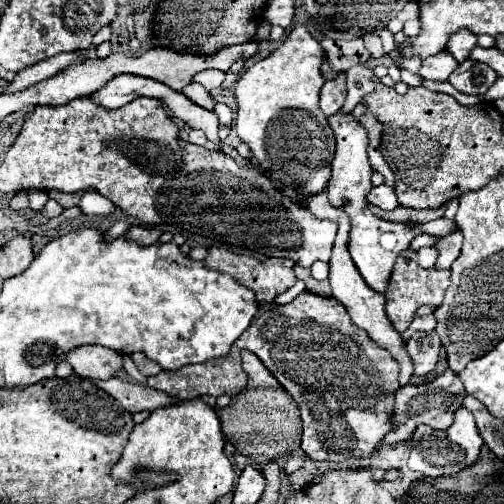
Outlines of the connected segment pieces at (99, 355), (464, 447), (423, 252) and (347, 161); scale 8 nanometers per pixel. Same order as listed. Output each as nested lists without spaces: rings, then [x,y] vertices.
[[[81,346],[67,354],[67,362],[81,378],[109,380],[123,368],[123,356],[105,346]]]
[[[461,408],[457,410],[457,418],[449,430],[429,430],[429,426],[419,426],[415,430],[411,456],[409,456],[409,468],[431,478],[451,476],[455,472],[461,472],[465,466],[471,466],[477,460],[481,446],[483,446],[483,440],[479,436],[473,414],[467,408]]]
[[[421,248],[421,250],[417,252],[417,256],[419,256],[419,266],[423,266],[423,268],[433,268],[435,262],[437,262],[439,252],[437,252],[435,248]]]
[[[337,112],[329,118],[329,124],[333,128],[333,134],[337,138],[337,152],[331,164],[331,180],[327,186],[327,194],[329,194],[329,202],[341,210],[347,212],[347,216],[351,218],[351,244],[349,244],[349,254],[359,270],[359,274],[363,276],[363,280],[367,282],[367,286],[375,292],[385,292],[387,284],[389,284],[389,276],[393,270],[393,264],[397,260],[397,256],[409,248],[411,240],[419,234],[433,234],[433,236],[447,236],[447,232],[457,232],[459,224],[455,220],[449,218],[441,218],[441,220],[433,220],[427,222],[423,226],[415,226],[409,228],[407,224],[393,224],[393,222],[385,222],[377,216],[373,216],[367,208],[367,194],[373,188],[371,184],[371,164],[367,158],[367,146],[369,146],[369,136],[367,130],[361,126],[361,122],[351,114],[343,114]]]

